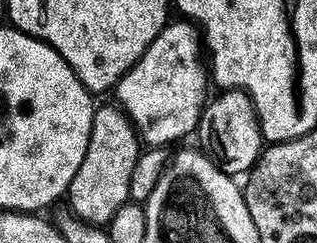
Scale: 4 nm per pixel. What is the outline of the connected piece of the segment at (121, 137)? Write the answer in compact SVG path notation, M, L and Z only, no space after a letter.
M117 106L95 107L92 130L88 138L88 150L84 150L84 162L76 170L68 193L69 211L84 222L95 226L109 225L110 220L130 200L128 181L140 151L140 137L130 117Z

